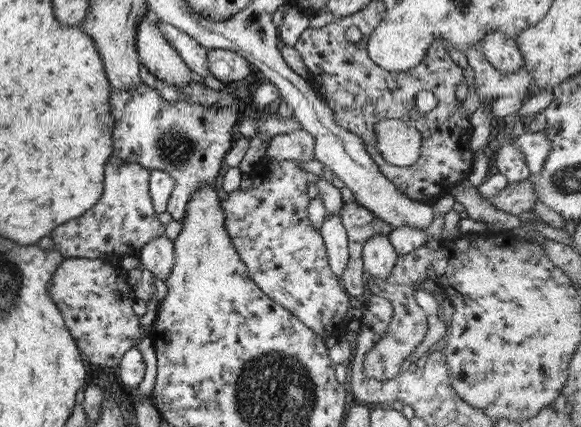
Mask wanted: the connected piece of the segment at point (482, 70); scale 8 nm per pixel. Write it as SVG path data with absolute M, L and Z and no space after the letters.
M477 45L464 48L466 60L473 71L475 92L483 102L491 102L505 96L527 93L530 86L530 72L523 66L514 73L500 73L480 53Z

